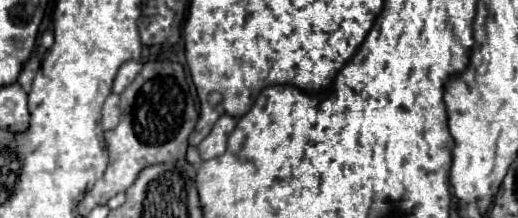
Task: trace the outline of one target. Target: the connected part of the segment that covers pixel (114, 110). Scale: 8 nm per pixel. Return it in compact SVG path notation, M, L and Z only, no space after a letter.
M111 94L103 104L103 130L111 130L119 124L119 96Z

